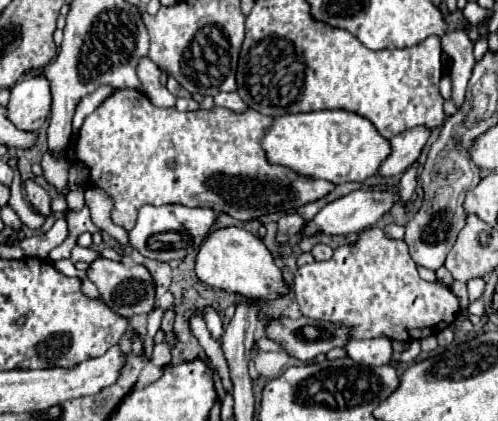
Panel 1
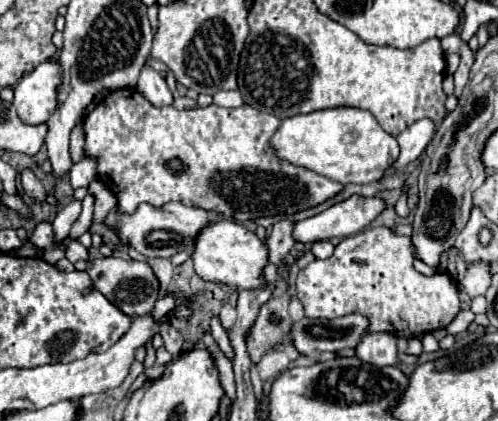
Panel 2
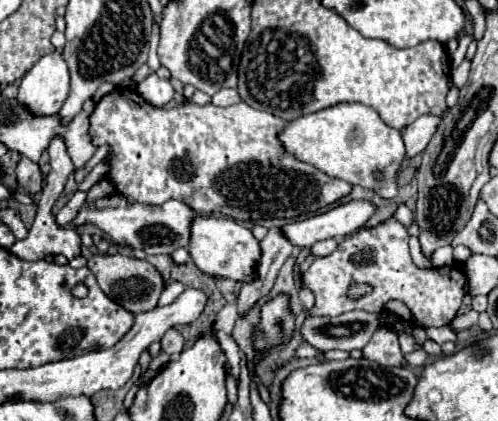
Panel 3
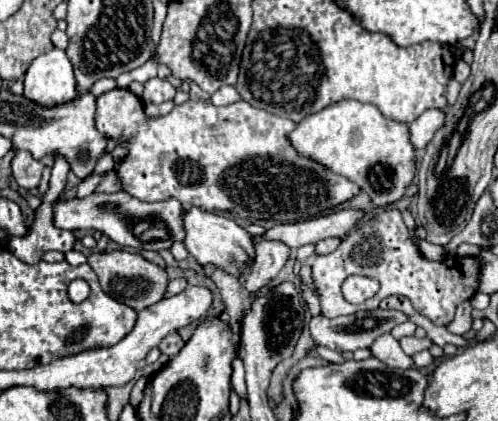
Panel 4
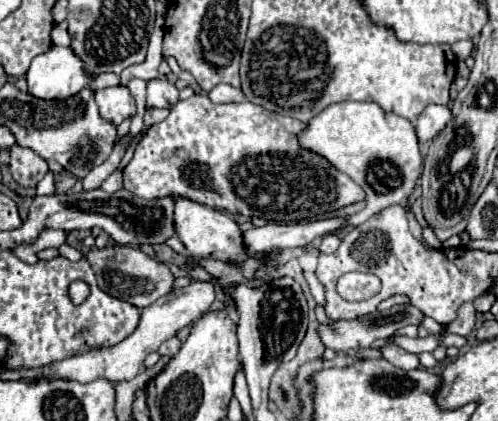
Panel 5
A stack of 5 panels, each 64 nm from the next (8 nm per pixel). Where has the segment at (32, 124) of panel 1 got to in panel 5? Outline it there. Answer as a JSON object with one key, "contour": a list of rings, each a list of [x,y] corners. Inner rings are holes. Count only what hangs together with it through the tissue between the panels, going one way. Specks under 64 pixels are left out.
{"contour":[[[52,46],[48,52],[36,56],[26,74],[28,92],[44,100],[70,98],[94,78],[70,46]]]}

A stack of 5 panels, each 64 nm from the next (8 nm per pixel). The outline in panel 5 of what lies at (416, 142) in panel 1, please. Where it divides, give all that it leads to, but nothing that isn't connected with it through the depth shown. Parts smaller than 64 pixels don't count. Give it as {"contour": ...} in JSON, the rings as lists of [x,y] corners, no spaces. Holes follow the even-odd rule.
{"contour":[[[430,104],[416,120],[416,134],[420,142],[432,140],[448,122],[452,120],[452,112],[444,104]]]}

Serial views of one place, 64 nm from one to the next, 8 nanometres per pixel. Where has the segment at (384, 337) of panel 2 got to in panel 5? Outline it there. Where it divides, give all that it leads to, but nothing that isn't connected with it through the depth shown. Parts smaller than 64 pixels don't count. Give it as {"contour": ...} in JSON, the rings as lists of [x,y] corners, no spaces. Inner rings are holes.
{"contour":[[[390,344],[386,348],[382,348],[382,356],[384,360],[388,360],[390,364],[402,368],[402,370],[416,370],[420,366],[420,358],[418,354],[410,354],[406,350],[402,350],[396,344]]]}

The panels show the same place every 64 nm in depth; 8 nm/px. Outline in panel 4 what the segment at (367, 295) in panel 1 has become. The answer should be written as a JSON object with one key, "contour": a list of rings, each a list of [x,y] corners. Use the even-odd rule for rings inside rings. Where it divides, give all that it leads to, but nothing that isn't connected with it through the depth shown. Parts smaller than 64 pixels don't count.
{"contour":[[[392,208],[372,216],[370,220],[348,232],[342,238],[342,244],[334,252],[316,256],[316,262],[312,266],[312,278],[320,290],[322,316],[326,318],[346,316],[360,310],[374,310],[384,298],[392,294],[402,294],[410,298],[418,314],[430,318],[434,324],[450,324],[454,320],[458,304],[470,300],[478,292],[480,268],[482,268],[482,258],[476,256],[462,256],[462,258],[446,256],[444,260],[428,260],[426,256],[422,256],[416,244],[410,240],[410,232],[402,220],[402,212]],[[350,274],[376,278],[380,282],[380,290],[362,304],[346,302],[340,294],[340,284]]]}

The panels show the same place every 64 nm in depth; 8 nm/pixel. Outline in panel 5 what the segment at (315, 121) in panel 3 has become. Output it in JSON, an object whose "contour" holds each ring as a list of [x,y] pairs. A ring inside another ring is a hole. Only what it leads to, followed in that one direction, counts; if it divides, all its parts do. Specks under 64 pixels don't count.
{"contour":[[[340,102],[340,104],[328,106],[324,112],[320,112],[316,118],[312,118],[308,122],[308,130],[302,132],[298,136],[298,140],[300,140],[302,148],[308,148],[308,150],[324,156],[332,166],[336,166],[340,172],[348,174],[366,192],[366,208],[362,212],[350,216],[350,220],[348,220],[350,226],[358,226],[358,224],[366,222],[372,214],[378,214],[380,210],[384,210],[392,204],[400,204],[408,212],[410,230],[414,237],[430,248],[422,237],[422,226],[416,222],[416,218],[410,210],[410,202],[408,202],[418,178],[422,176],[420,142],[416,138],[416,126],[412,120],[404,120],[402,116],[396,116],[394,112],[384,112],[376,102]]]}

